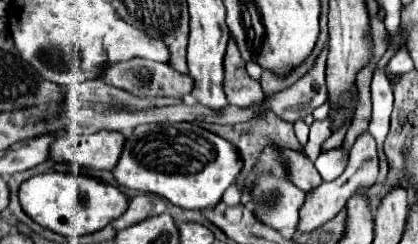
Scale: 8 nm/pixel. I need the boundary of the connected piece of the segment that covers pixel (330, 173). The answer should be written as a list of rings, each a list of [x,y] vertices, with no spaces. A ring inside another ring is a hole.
[[[342,148],[326,150],[326,152],[322,152],[322,154],[316,158],[316,162],[314,162],[316,170],[320,172],[322,180],[326,180],[326,182],[338,178],[338,176],[344,172],[346,164],[348,164],[348,152],[342,150]]]

